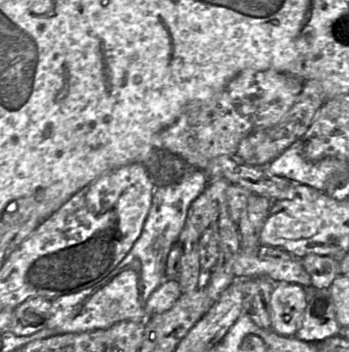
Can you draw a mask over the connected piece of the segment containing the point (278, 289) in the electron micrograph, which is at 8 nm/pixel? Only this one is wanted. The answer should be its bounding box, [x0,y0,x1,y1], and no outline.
[270,283,307,336]

